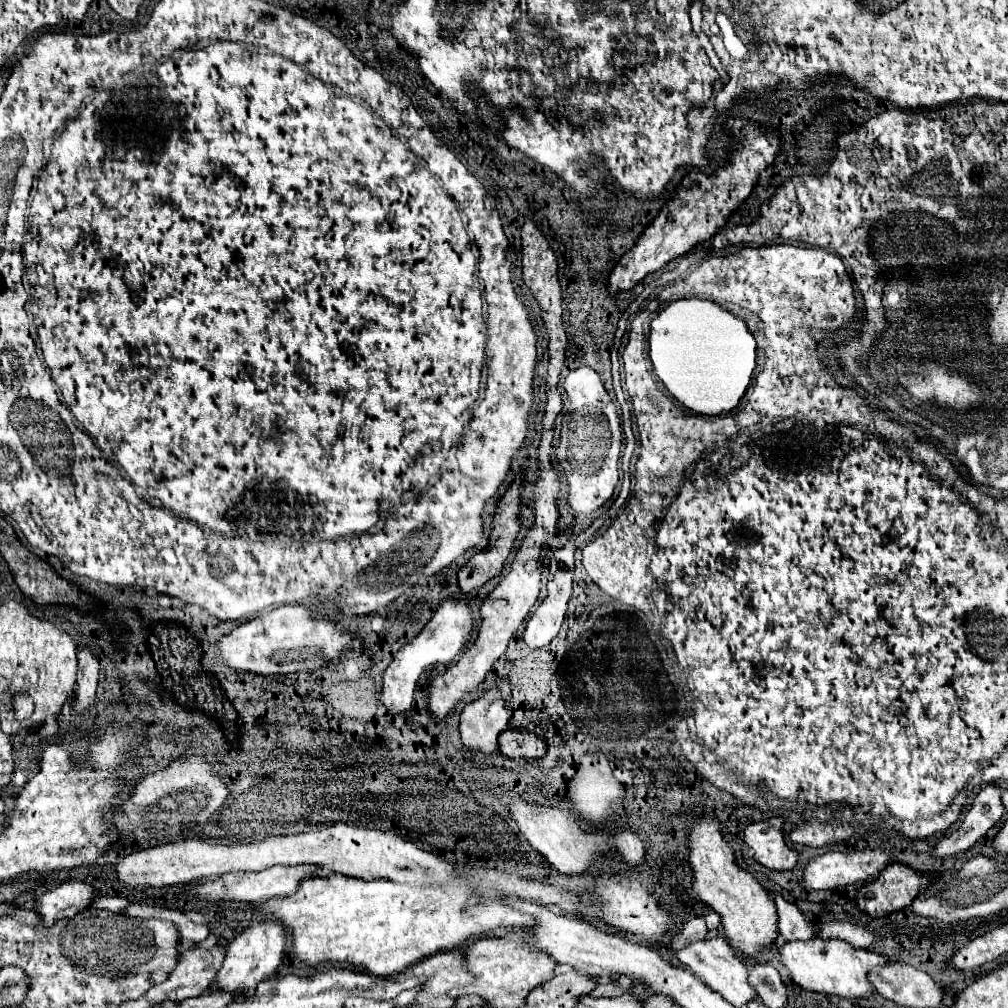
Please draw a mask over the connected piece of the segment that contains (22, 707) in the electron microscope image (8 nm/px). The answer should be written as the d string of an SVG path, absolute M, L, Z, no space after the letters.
M27 693L15 695L13 697L13 713L15 713L17 721L31 717L33 715L33 699Z

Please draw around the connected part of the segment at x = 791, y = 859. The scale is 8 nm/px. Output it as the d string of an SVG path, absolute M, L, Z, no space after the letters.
M771 817L751 823L743 835L745 843L755 851L755 861L769 869L795 869L799 853L791 849L783 835L783 817Z

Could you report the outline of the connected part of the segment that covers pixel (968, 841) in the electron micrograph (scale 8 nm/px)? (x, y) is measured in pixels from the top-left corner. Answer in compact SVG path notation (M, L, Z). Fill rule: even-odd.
M999 785L983 787L973 799L973 805L965 815L961 827L953 831L949 837L941 839L933 855L943 857L943 855L955 855L959 851L965 851L975 841L979 841L995 823L999 823L1007 813L1007 807L1001 801L1001 793L1003 793L1003 787Z

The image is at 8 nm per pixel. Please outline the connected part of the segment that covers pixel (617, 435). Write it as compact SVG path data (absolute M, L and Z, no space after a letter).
M587 365L567 375L565 391L569 397L565 413L569 413L571 419L559 423L559 443L555 455L569 485L567 505L577 513L593 513L611 499L619 481L617 465L621 451L621 417L613 399L605 391L599 373Z

